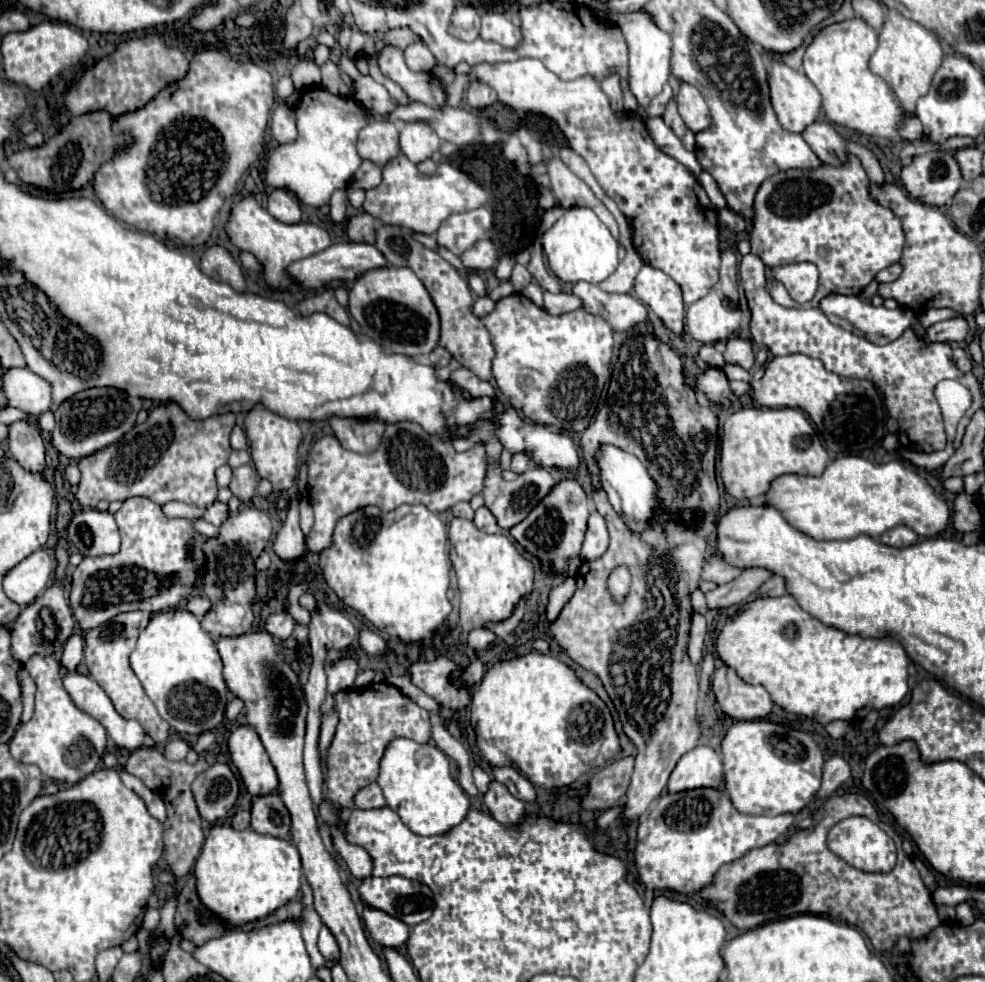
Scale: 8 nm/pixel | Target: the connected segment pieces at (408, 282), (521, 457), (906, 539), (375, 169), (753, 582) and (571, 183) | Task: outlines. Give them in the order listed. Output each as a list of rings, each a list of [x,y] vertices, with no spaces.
[[[380,267],[364,273],[354,287],[350,289],[350,315],[358,321],[362,333],[376,341],[386,353],[400,353],[408,357],[416,355],[428,355],[440,339],[440,319],[438,319],[438,309],[426,291],[424,283],[416,277],[416,273],[408,267]]]
[[[514,453],[512,455],[512,471],[516,471],[516,473],[524,473],[526,471],[526,467],[528,467],[528,453]]]
[[[904,525],[894,527],[894,529],[888,529],[880,537],[880,543],[890,545],[890,547],[908,547],[908,545],[914,545],[916,541],[918,541],[918,535],[912,529],[904,527]]]
[[[362,161],[360,169],[354,175],[352,185],[360,187],[360,189],[372,189],[372,187],[380,185],[380,179],[382,179],[382,169],[372,161]]]
[[[762,567],[744,569],[740,573],[740,577],[736,577],[730,583],[724,583],[718,589],[706,593],[708,609],[720,609],[720,607],[730,607],[730,605],[738,605],[738,603],[748,601],[750,595],[756,593],[758,587],[764,581],[768,581],[770,577],[772,577],[772,573],[768,569],[762,569]]]
[[[558,157],[548,163],[548,175],[550,191],[556,195],[556,201],[562,207],[590,207],[602,219],[602,223],[610,227],[610,231],[618,231],[618,223],[604,207],[604,203],[596,199],[592,189],[580,177],[576,177]]]

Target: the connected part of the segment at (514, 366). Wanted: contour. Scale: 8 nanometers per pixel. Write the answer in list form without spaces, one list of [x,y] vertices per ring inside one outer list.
[[[514,293],[500,299],[482,323],[496,351],[492,373],[508,403],[534,423],[582,433],[590,425],[602,387],[610,377],[614,341],[608,321],[582,309],[556,317]]]

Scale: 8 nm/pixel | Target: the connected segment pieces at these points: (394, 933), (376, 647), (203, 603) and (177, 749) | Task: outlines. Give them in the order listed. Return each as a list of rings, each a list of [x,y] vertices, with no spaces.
[[[364,905],[362,917],[364,917],[364,923],[366,923],[370,937],[374,941],[378,941],[380,945],[398,949],[408,941],[410,929],[404,921],[400,921],[400,919],[380,911],[380,909],[372,909],[368,905]]]
[[[362,629],[358,633],[358,645],[368,655],[384,655],[388,651],[386,639],[378,635],[378,631],[372,631],[372,629]]]
[[[192,597],[192,599],[188,601],[186,609],[188,609],[190,613],[194,613],[198,619],[202,619],[202,617],[212,609],[212,603],[206,601],[206,599],[202,599],[202,597]]]
[[[172,739],[164,747],[164,757],[168,761],[180,761],[186,757],[186,753],[188,753],[188,743],[184,739]]]

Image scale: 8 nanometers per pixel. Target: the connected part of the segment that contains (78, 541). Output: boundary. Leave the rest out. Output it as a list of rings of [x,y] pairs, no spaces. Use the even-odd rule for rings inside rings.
[[[98,509],[76,513],[68,525],[68,539],[84,557],[112,555],[120,549],[120,535],[114,515]]]

